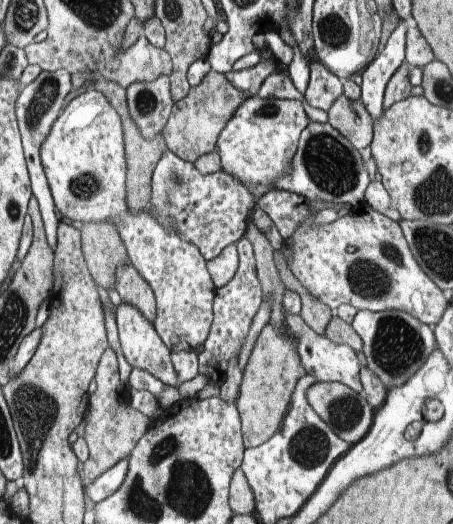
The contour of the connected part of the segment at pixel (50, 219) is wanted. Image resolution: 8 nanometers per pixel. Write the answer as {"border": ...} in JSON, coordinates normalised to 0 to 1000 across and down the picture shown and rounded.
{"border":[[[126,134],[119,137],[93,135],[75,155],[51,166],[42,195],[35,200],[38,239],[42,240],[49,277],[53,277],[53,296],[66,326],[66,345],[71,363],[84,382],[88,408],[93,408],[95,433],[104,452],[106,469],[115,477],[126,471],[126,439],[135,429],[135,420],[124,410],[124,395],[104,349],[104,340],[91,311],[91,282],[104,265],[115,239],[124,233],[130,218],[139,212],[148,195],[148,183],[161,170],[157,162],[157,141],[148,134]]]}

